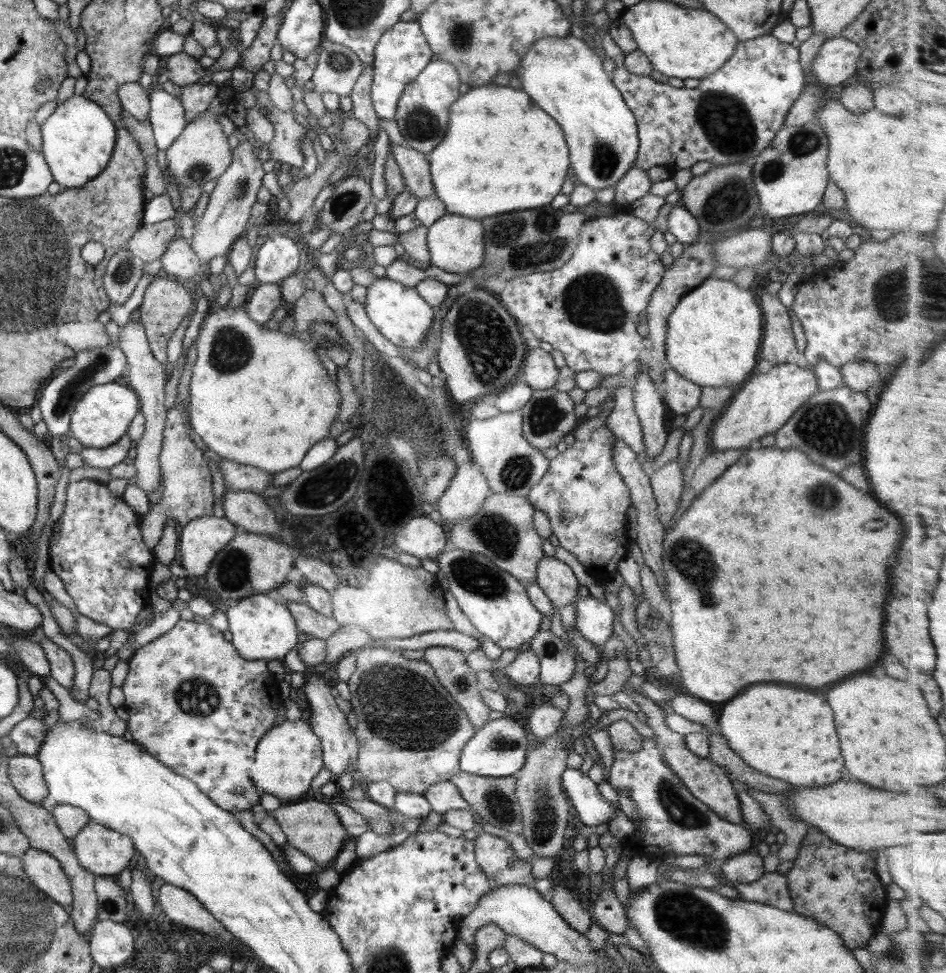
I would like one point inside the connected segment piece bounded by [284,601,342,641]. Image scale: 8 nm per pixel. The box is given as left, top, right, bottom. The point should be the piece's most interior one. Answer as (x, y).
(308, 622)

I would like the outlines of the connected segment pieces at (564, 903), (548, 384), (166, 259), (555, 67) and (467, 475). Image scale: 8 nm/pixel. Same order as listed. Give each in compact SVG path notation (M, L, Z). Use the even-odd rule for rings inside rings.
M553 885L548 897L556 912L570 925L570 928L581 933L590 928L592 917L581 906L581 902L574 898L568 887Z
M542 348L528 349L521 364L519 379L533 390L554 389L558 380L559 368L554 364L550 353Z
M177 236L161 256L162 268L170 275L184 280L199 277L201 262L188 240Z
M571 34L542 38L521 60L515 75L521 80L524 92L534 100L534 104L548 112L564 130L564 138L570 150L571 167L574 168L579 182L595 191L616 186L620 177L635 164L639 151L637 123L634 113L614 86L612 77L604 72L603 60L594 53L594 49Z
M473 461L457 464L455 477L446 490L437 505L440 516L447 524L480 512L486 497L492 493L487 478Z

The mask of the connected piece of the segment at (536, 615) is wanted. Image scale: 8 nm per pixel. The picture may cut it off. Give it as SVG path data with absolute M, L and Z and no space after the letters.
M450 546L442 552L437 562L448 580L448 590L484 637L490 638L503 650L519 650L522 644L534 638L540 629L542 614L536 611L525 587L514 576L478 552L462 551Z

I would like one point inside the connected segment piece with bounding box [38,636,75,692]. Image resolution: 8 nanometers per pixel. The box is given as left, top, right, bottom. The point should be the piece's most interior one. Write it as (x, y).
(62, 669)

